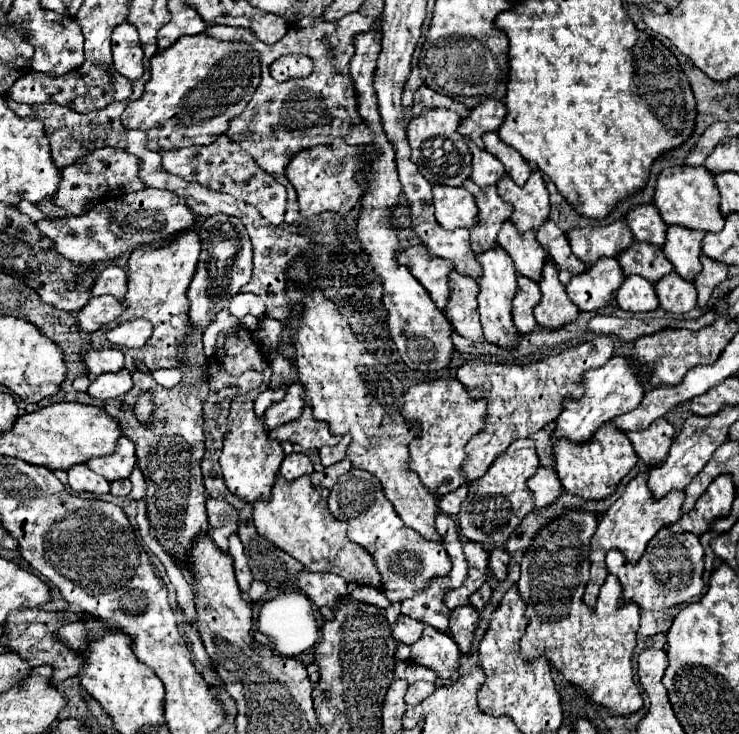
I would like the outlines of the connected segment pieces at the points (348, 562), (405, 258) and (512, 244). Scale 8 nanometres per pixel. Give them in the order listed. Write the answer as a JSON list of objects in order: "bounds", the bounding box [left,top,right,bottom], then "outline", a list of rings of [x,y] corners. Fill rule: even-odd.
[{"bounds":[253,476,381,586],"outline":[[[301,476],[293,482],[277,478],[271,500],[253,504],[257,532],[299,560],[307,570],[331,572],[353,584],[381,586],[381,576],[377,576],[377,568],[373,568],[373,558],[347,538],[345,524],[333,518],[327,510],[327,496],[329,492],[315,488],[309,476]]]},{"bounds":[397,244,455,308],"outline":[[[417,244],[397,254],[397,264],[411,270],[411,274],[419,280],[419,284],[429,292],[431,300],[437,308],[447,306],[451,288],[449,288],[449,274],[455,270],[451,260],[431,256],[427,246]]]},{"bounds":[499,222,547,282],"outline":[[[511,222],[503,224],[499,232],[499,244],[511,256],[521,276],[531,278],[533,282],[541,282],[541,272],[547,262],[547,254],[533,232],[529,232],[529,236],[521,236]]]}]

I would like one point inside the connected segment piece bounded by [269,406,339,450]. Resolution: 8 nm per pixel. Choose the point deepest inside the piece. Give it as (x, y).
(305, 431)

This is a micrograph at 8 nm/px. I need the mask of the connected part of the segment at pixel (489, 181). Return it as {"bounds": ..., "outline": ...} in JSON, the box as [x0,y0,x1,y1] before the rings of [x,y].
{"bounds":[469,144,505,190],"outline":[[[469,144],[469,148],[471,148],[471,154],[473,154],[473,174],[471,174],[471,180],[481,190],[485,190],[487,186],[495,186],[501,180],[501,176],[505,176],[503,164],[493,154],[477,148],[475,144]]]}

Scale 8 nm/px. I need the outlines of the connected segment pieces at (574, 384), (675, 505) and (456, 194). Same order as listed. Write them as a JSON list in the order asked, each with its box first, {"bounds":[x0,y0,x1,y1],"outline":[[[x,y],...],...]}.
[{"bounds":[457,336,613,484],"outline":[[[599,336],[585,344],[571,346],[545,360],[515,366],[515,364],[485,364],[485,360],[469,360],[457,370],[457,380],[465,386],[469,396],[477,400],[487,400],[487,426],[483,432],[473,436],[465,446],[467,458],[461,464],[461,474],[465,484],[481,478],[489,466],[509,448],[517,438],[527,438],[529,434],[545,428],[557,418],[561,404],[565,400],[577,400],[581,392],[583,374],[591,368],[603,366],[613,356],[613,342],[607,336]]]},{"bounds":[583,472,685,606],"outline":[[[647,472],[639,474],[633,482],[627,484],[623,496],[603,514],[599,516],[599,524],[597,524],[597,532],[591,538],[591,554],[589,554],[589,562],[591,562],[591,578],[585,586],[585,598],[583,602],[587,606],[595,606],[597,596],[599,596],[599,588],[605,582],[605,556],[609,550],[619,550],[625,554],[625,558],[631,564],[637,564],[639,558],[643,556],[649,540],[665,526],[677,522],[681,518],[681,500],[685,498],[683,492],[671,492],[669,496],[661,498],[661,500],[653,500],[649,486],[647,486]]]},{"bounds":[433,186,479,230],"outline":[[[435,186],[433,206],[435,206],[435,218],[445,230],[477,226],[479,210],[473,194],[465,188]]]}]

